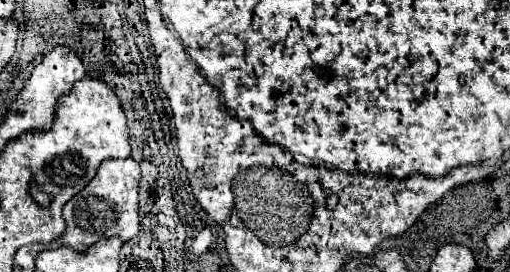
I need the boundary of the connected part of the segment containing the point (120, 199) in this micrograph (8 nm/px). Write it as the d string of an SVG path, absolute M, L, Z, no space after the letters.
M125 158L125 160L105 160L99 168L95 178L87 184L87 188L83 188L83 192L79 192L79 196L73 196L65 206L67 206L67 226L63 236L67 238L67 244L71 244L71 248L83 252L87 246L99 242L101 238L111 238L117 236L123 242L131 240L137 232L139 232L139 210L137 210L137 190L139 190L139 166L133 158Z

